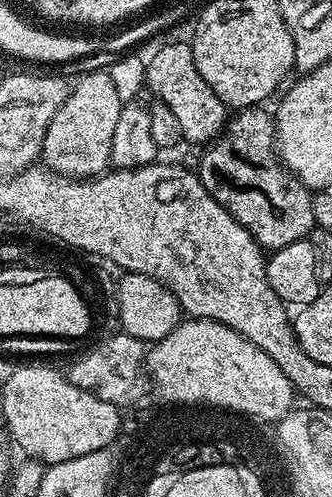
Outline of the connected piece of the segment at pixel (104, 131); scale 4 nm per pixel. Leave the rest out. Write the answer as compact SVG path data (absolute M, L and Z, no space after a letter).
M109 72L86 73L78 82L73 82L60 111L56 111L52 123L48 123L40 154L41 160L46 160L45 168L60 177L75 179L93 179L107 172L111 168L112 134L123 104Z

